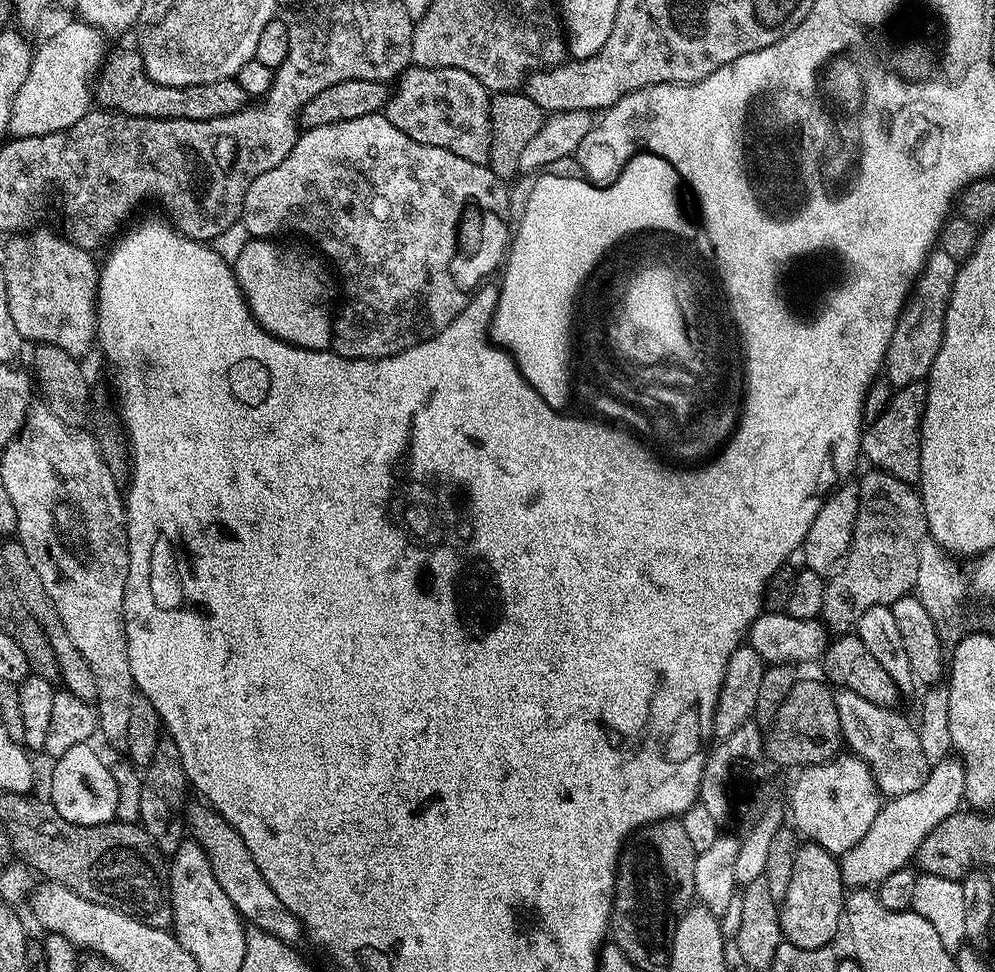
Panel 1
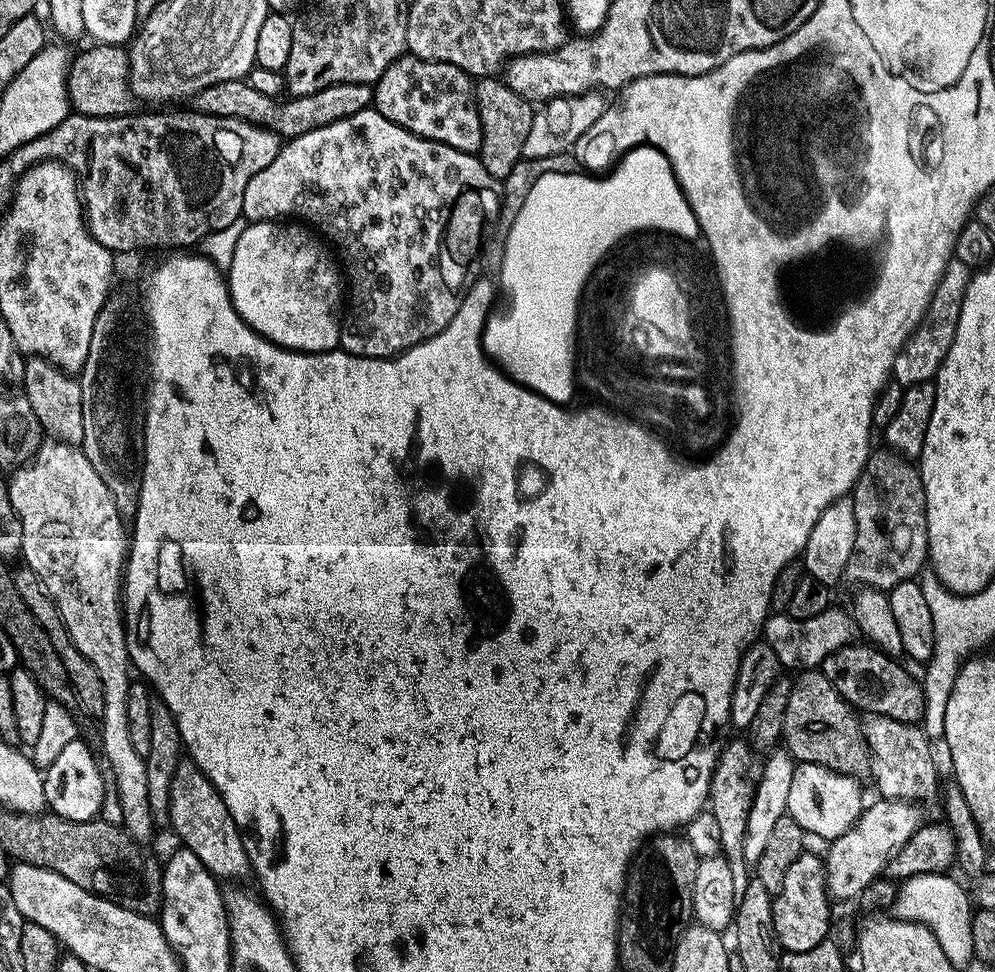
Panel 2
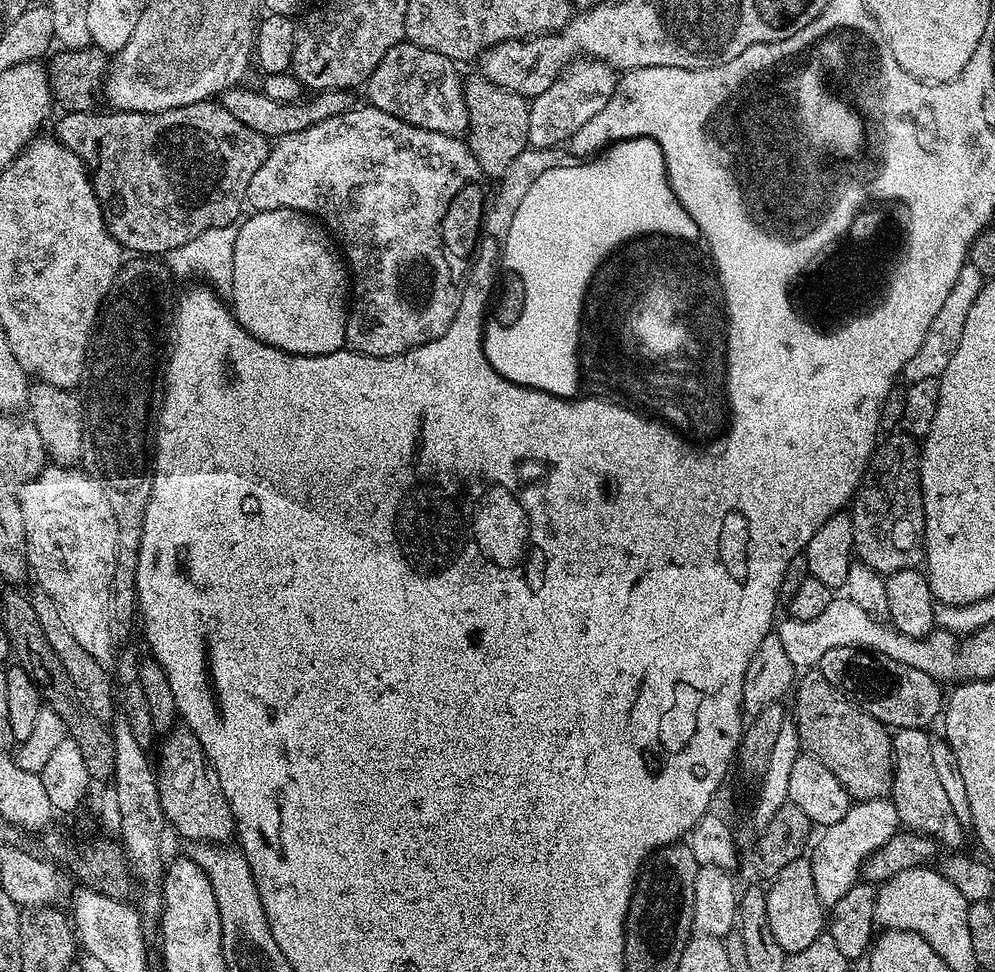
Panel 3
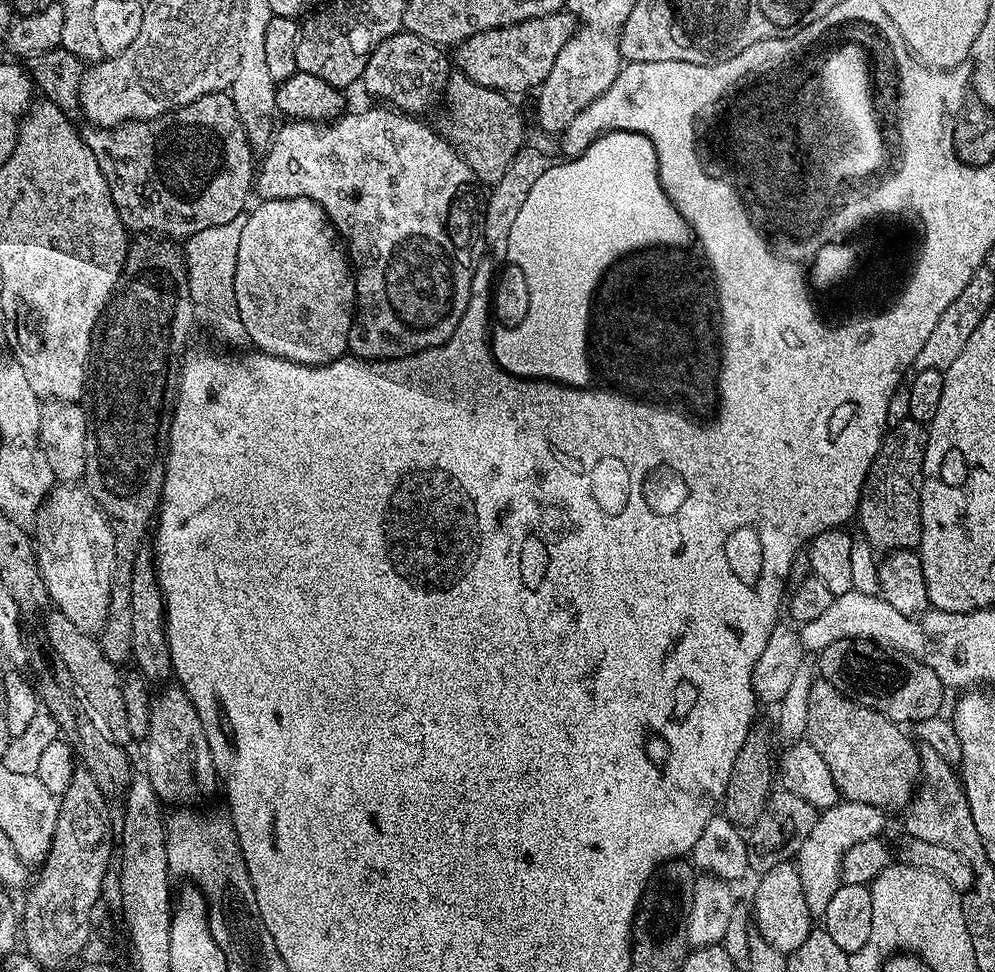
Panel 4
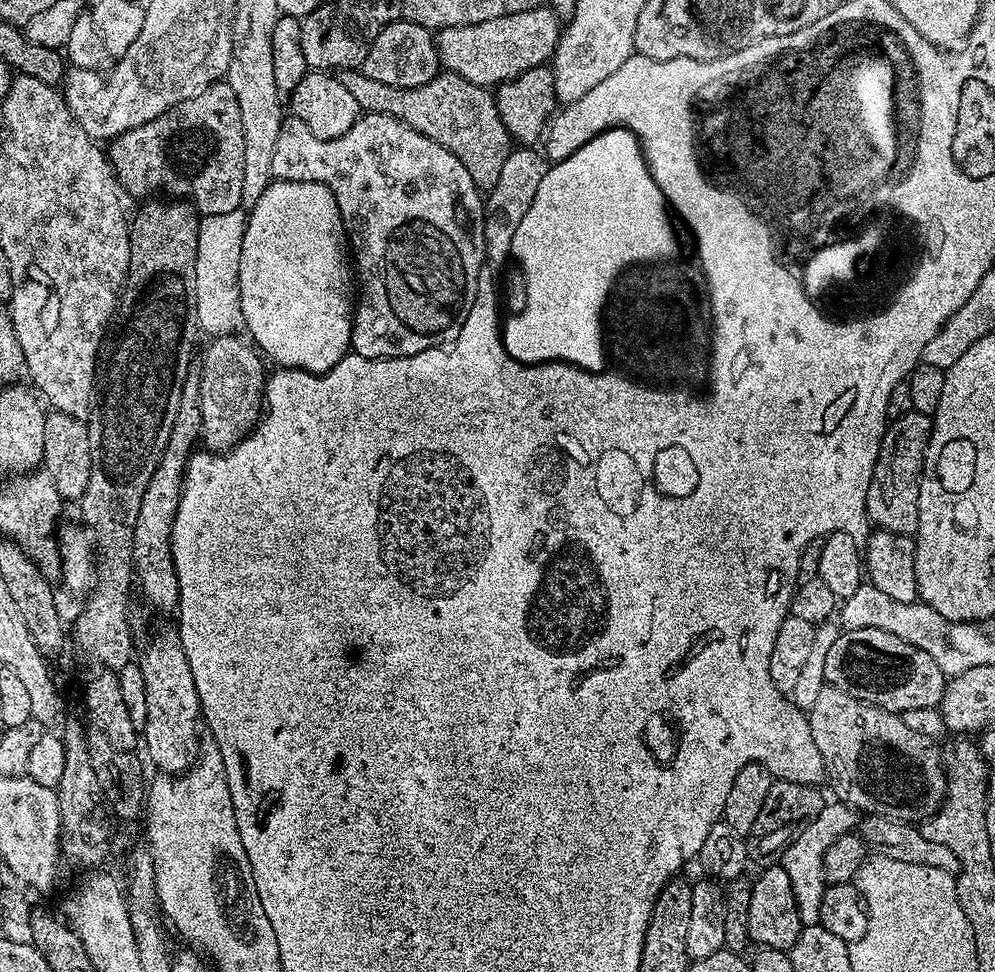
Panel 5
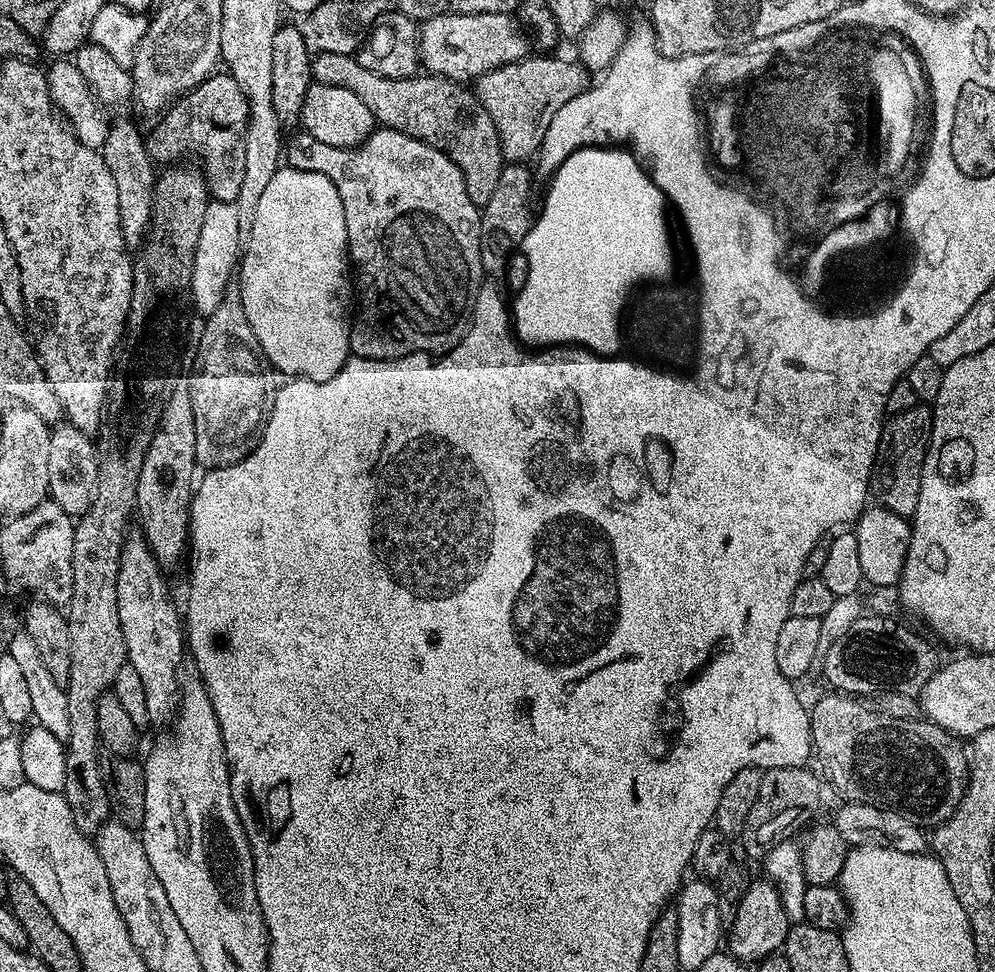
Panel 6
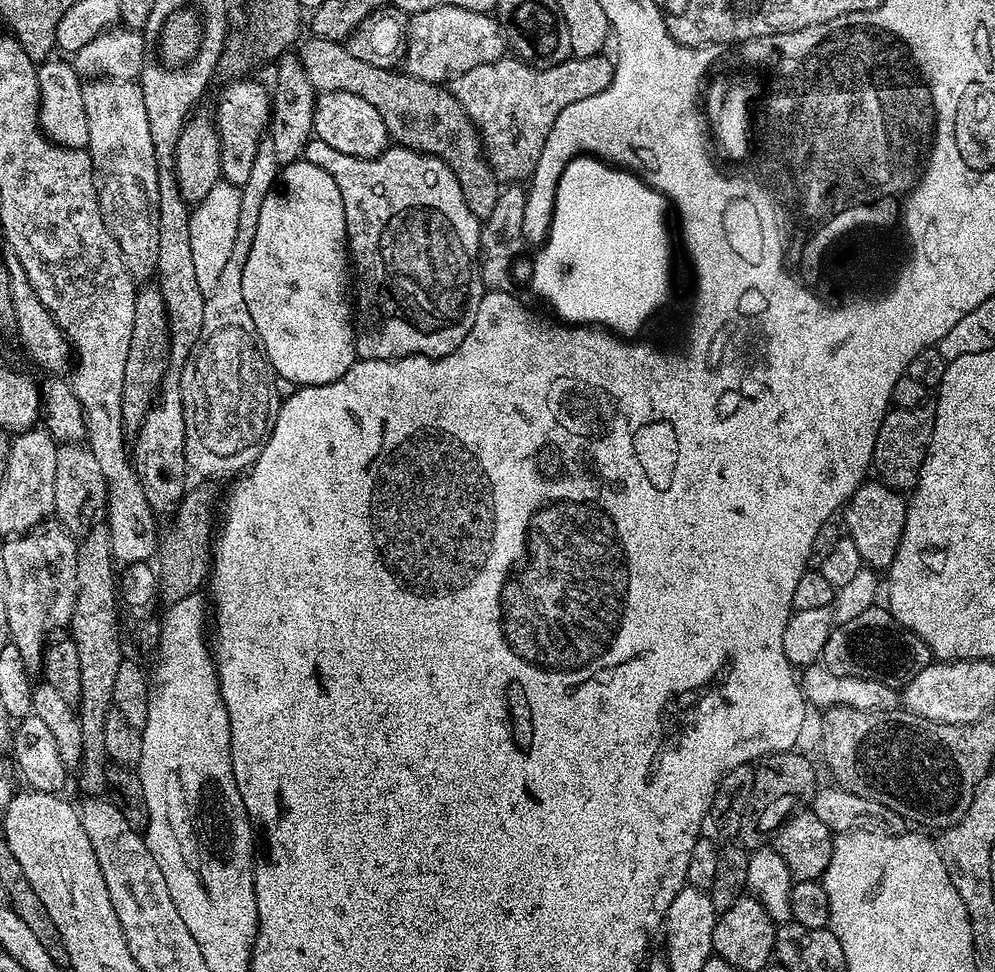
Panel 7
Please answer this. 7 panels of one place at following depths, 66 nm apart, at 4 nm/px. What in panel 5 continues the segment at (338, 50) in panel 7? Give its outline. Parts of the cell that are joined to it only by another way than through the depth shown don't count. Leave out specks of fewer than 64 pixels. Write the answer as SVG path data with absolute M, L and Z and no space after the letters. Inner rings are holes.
M363 70L341 71L339 78L342 86L354 94L365 113L384 112L426 134L430 142L438 142L438 146L450 150L450 154L466 166L470 178L474 178L474 186L478 186L481 193L494 190L501 177L502 166L514 149L514 141L498 114L495 95L485 85L466 82L466 78L447 70L417 88L386 86L386 82L366 78Z

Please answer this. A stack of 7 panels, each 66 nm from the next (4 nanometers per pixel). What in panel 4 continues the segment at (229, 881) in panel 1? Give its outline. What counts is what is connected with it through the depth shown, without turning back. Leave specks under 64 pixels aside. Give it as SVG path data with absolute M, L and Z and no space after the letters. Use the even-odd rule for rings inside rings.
M179 686L165 687L160 697L152 700L150 710L150 730L147 740L143 741L144 768L143 771L150 778L154 790L160 795L161 801L168 800L172 806L192 806L195 800L204 800L212 791L217 791L218 777L216 767L210 754L210 742L206 742L206 730L202 730L202 718L198 718L198 710L194 710L194 702Z

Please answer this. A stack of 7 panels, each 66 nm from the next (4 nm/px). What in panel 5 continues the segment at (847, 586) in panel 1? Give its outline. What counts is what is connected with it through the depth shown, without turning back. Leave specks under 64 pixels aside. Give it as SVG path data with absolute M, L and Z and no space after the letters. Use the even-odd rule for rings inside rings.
M907 412L891 421L874 462L870 490L866 490L866 510L871 523L881 532L912 536L918 526L918 494L924 470L924 455L932 437L932 416L921 412Z

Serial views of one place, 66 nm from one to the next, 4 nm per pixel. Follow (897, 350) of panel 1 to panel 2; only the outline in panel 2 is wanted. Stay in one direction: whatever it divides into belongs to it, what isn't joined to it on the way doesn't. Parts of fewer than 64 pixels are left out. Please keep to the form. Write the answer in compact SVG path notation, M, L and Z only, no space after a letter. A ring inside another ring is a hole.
M949 260L942 278L932 295L928 312L922 323L916 327L912 337L902 346L898 358L892 363L891 379L901 386L926 382L935 377L937 370L942 366L950 346L954 342L954 330L960 317L960 303L970 279L970 269L961 260Z

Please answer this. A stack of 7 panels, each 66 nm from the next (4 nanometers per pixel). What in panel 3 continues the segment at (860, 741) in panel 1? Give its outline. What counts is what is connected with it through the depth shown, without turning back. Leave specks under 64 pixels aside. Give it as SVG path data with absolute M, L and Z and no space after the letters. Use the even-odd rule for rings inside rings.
M901 728L892 736L894 775L890 800L896 805L898 818L907 831L930 836L943 847L945 844L946 849L956 850L961 847L959 844L963 842L966 830L955 820L949 799L935 774L934 760L931 758L932 740L928 734L922 728Z

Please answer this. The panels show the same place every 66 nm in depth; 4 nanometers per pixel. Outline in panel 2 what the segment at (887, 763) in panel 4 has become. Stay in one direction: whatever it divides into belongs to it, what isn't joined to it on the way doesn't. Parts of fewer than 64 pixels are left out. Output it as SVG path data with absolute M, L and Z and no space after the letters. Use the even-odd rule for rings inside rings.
M804 670L799 675L801 676L792 680L790 698L786 702L783 747L792 755L793 760L801 764L817 764L847 776L863 777L863 772L865 775L870 768L870 753L868 743L864 741L861 717L857 715L852 705L842 698L842 694L834 690L830 678L826 678L822 670Z

